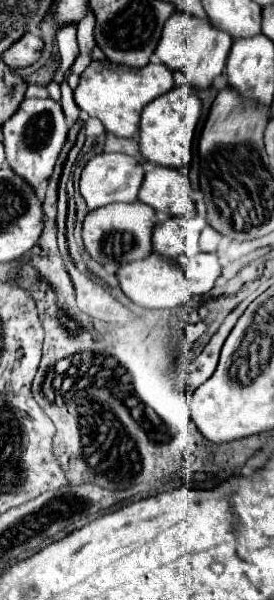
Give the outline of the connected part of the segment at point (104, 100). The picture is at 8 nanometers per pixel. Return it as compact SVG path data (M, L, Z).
M93 60L81 74L81 82L75 88L75 102L89 116L95 116L103 122L107 132L119 138L131 138L139 130L141 110L155 100L157 96L173 88L171 70L165 64L147 64L143 68L119 66L109 60Z

